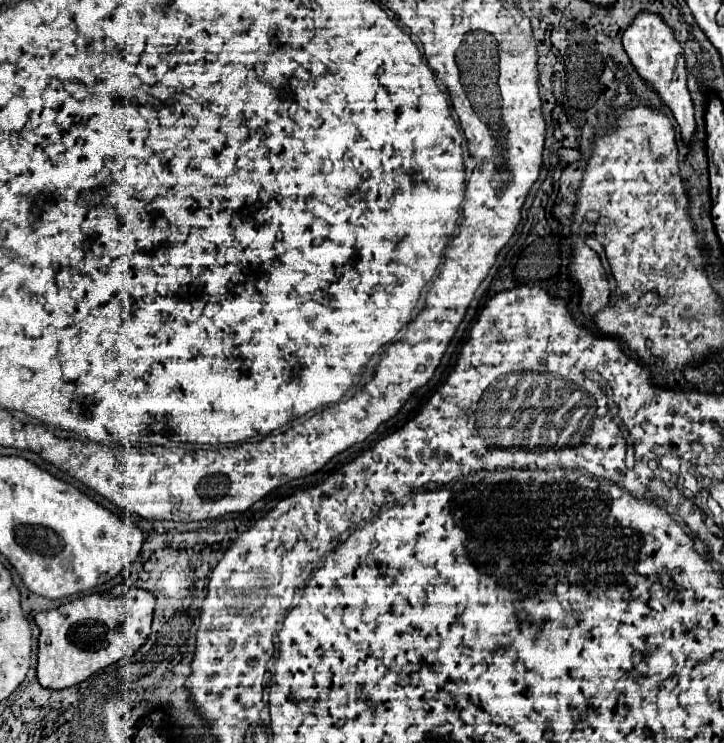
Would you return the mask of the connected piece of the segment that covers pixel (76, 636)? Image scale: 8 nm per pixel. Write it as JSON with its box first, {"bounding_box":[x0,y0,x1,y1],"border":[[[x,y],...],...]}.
{"bounding_box":[35,585,155,689],"border":[[[115,585],[105,593],[87,595],[75,601],[69,601],[57,609],[41,611],[35,615],[35,623],[41,631],[39,635],[39,655],[37,655],[37,679],[45,689],[67,689],[85,681],[95,671],[117,663],[123,657],[133,655],[151,633],[151,619],[155,609],[153,593],[129,585]]]}

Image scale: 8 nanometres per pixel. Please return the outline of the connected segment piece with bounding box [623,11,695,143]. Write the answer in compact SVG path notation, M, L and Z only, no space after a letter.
M641 11L635 15L631 25L623 33L623 47L635 65L635 69L641 73L645 81L653 85L653 89L661 95L665 105L673 111L679 127L683 141L689 143L695 131L695 119L693 119L693 103L687 91L687 71L685 71L685 57L683 57L683 47L675 39L675 31L663 21L659 13L649 13Z

